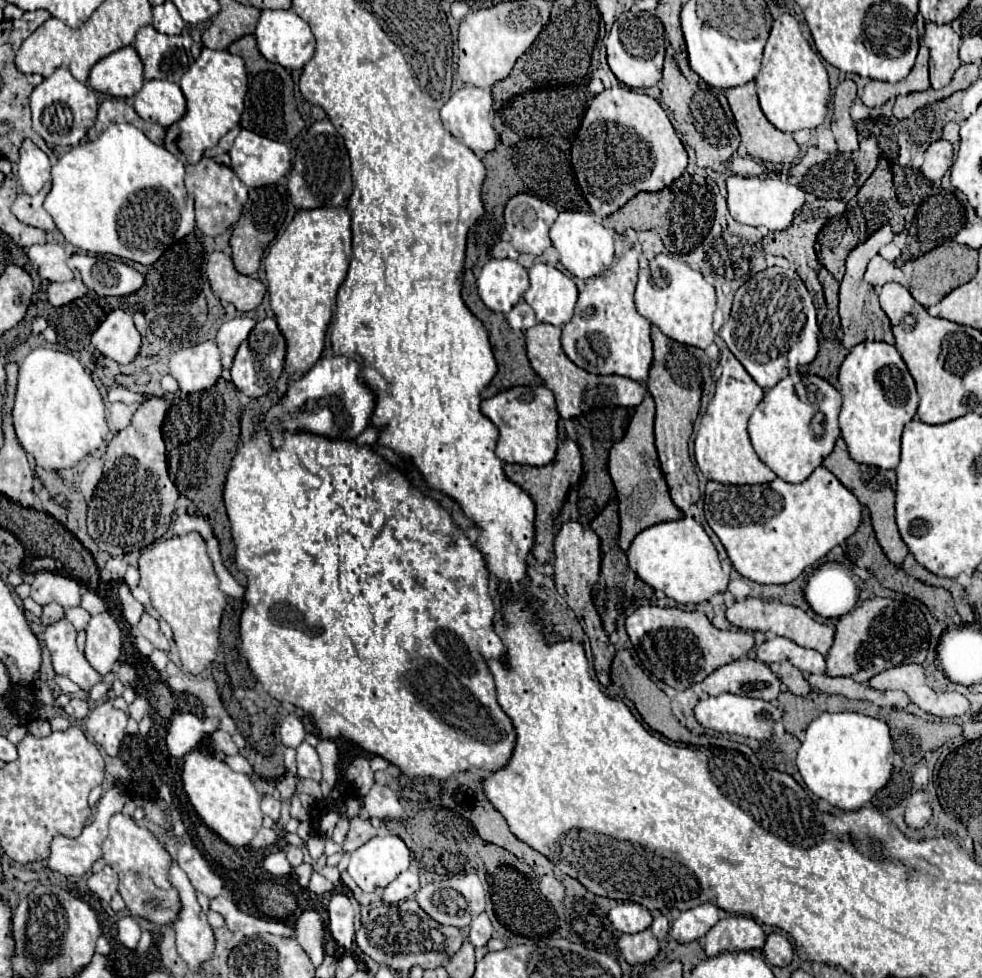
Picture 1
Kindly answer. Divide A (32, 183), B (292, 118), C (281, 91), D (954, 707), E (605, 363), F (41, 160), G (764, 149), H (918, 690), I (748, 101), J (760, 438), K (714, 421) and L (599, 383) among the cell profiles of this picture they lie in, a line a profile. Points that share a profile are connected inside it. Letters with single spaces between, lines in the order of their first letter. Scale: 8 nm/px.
A F
B C
D H
E
G I
J
K
L

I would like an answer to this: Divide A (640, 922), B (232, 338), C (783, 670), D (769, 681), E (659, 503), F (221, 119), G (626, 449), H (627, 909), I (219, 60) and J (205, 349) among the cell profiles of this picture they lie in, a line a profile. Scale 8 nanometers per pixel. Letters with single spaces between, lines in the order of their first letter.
A H
B
C
D
E G
F I
J

